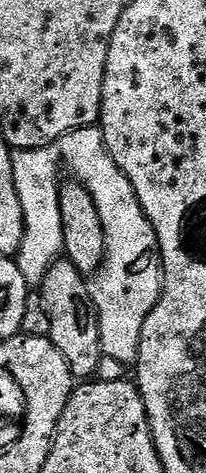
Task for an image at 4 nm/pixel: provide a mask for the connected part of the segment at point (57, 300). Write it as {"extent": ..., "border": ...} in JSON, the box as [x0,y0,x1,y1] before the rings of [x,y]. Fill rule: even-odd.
{"extent":[37,258,105,381],"border":[[[59,258],[47,267],[47,273],[43,275],[43,282],[38,285],[37,292],[45,302],[45,310],[49,310],[50,337],[53,346],[57,346],[57,350],[61,350],[61,355],[65,357],[65,362],[69,362],[69,370],[75,376],[76,381],[90,381],[96,375],[94,372],[98,370],[99,363],[104,363],[105,357],[101,346],[99,315],[91,297],[88,277],[81,270],[77,270],[77,266],[73,266],[71,260]]]}

